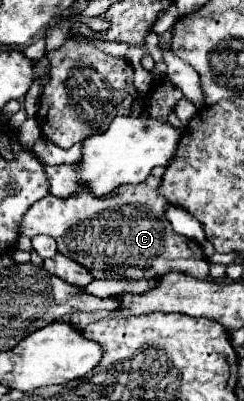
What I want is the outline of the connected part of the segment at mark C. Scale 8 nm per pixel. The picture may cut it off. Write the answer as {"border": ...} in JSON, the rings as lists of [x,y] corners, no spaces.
{"border":[[[150,175],[137,185],[121,185],[102,199],[90,197],[86,191],[68,199],[49,193],[26,211],[18,233],[30,239],[40,233],[54,237],[60,253],[94,273],[120,275],[132,281],[152,277],[160,279],[166,273],[178,271],[196,279],[208,279],[208,261],[204,251],[196,241],[172,233],[170,223],[164,217],[168,201],[158,189],[160,179]]]}

